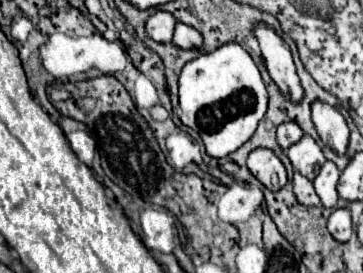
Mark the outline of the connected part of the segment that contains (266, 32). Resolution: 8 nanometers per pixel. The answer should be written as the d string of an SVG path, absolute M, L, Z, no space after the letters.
M256 22L252 32L260 44L262 58L264 58L264 64L266 64L272 80L280 86L280 90L284 92L286 98L290 98L292 102L298 102L304 96L304 92L302 92L300 80L296 76L290 48L276 34L276 30L270 28L266 22Z

